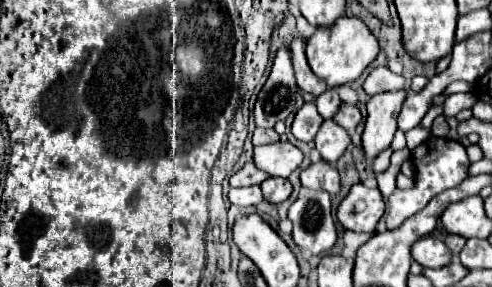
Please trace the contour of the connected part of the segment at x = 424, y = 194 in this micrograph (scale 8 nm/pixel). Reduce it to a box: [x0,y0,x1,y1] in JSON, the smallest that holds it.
[385,138,469,230]

